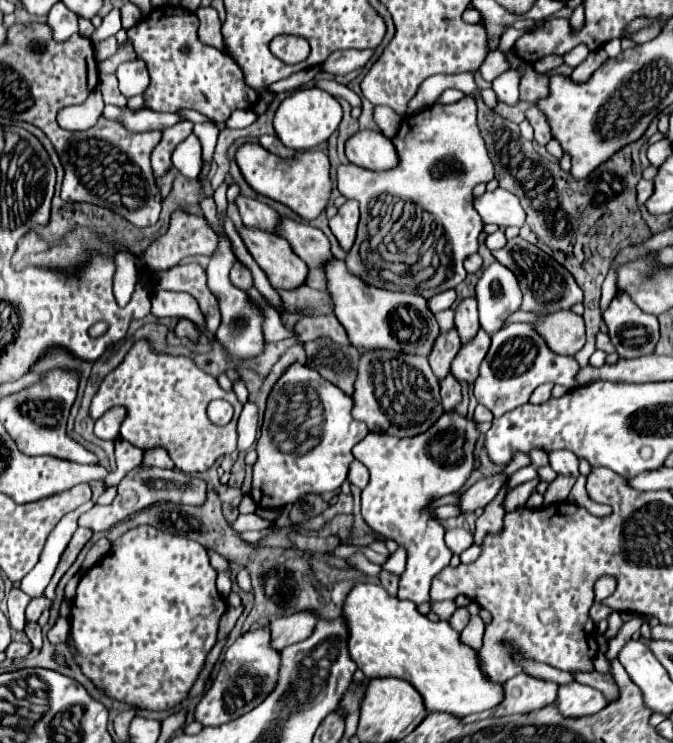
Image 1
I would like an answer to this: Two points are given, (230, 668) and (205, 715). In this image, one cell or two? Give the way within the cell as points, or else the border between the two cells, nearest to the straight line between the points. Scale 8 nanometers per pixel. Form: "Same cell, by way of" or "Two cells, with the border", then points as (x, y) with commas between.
Same cell, by way of (204, 706)

